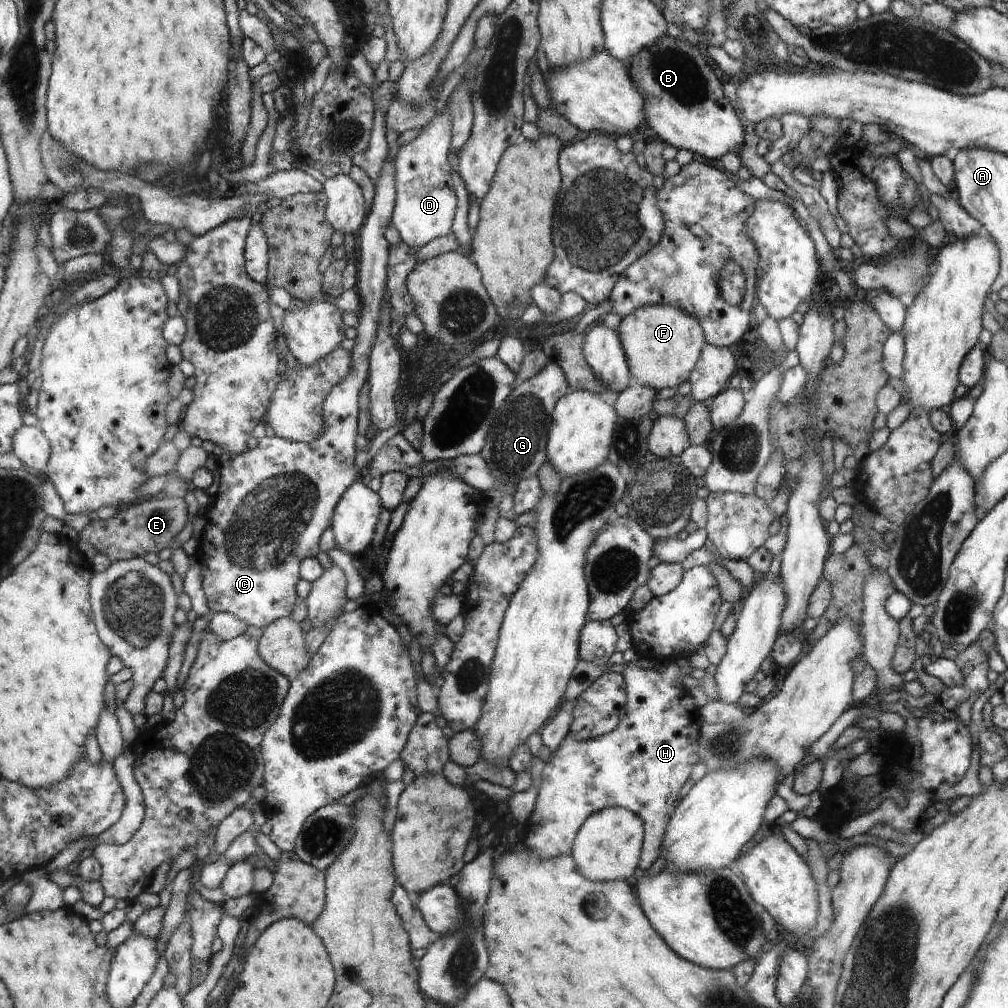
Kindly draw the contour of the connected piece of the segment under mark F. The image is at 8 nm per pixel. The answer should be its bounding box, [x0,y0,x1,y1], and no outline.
[617,305,706,390]

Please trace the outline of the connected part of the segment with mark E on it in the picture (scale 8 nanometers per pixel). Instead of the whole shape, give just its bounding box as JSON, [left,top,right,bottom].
[79,495,187,561]

